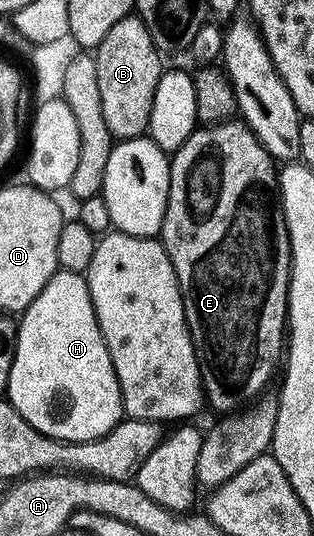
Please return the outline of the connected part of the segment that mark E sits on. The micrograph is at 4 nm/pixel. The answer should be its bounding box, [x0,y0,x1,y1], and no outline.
[158,120,292,416]

